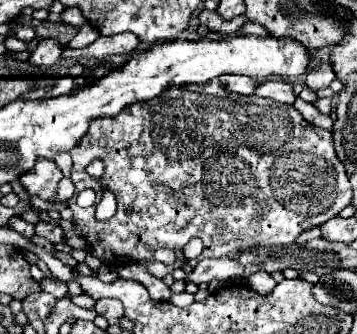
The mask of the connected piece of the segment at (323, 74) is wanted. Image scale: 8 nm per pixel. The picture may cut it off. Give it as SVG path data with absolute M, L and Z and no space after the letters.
M321 65L321 67L317 67L317 69L313 69L313 71L309 71L307 75L305 75L305 85L313 91L313 93L317 93L319 89L325 89L327 85L331 85L331 81L335 79L335 73L333 73L333 69L329 67L329 65Z

